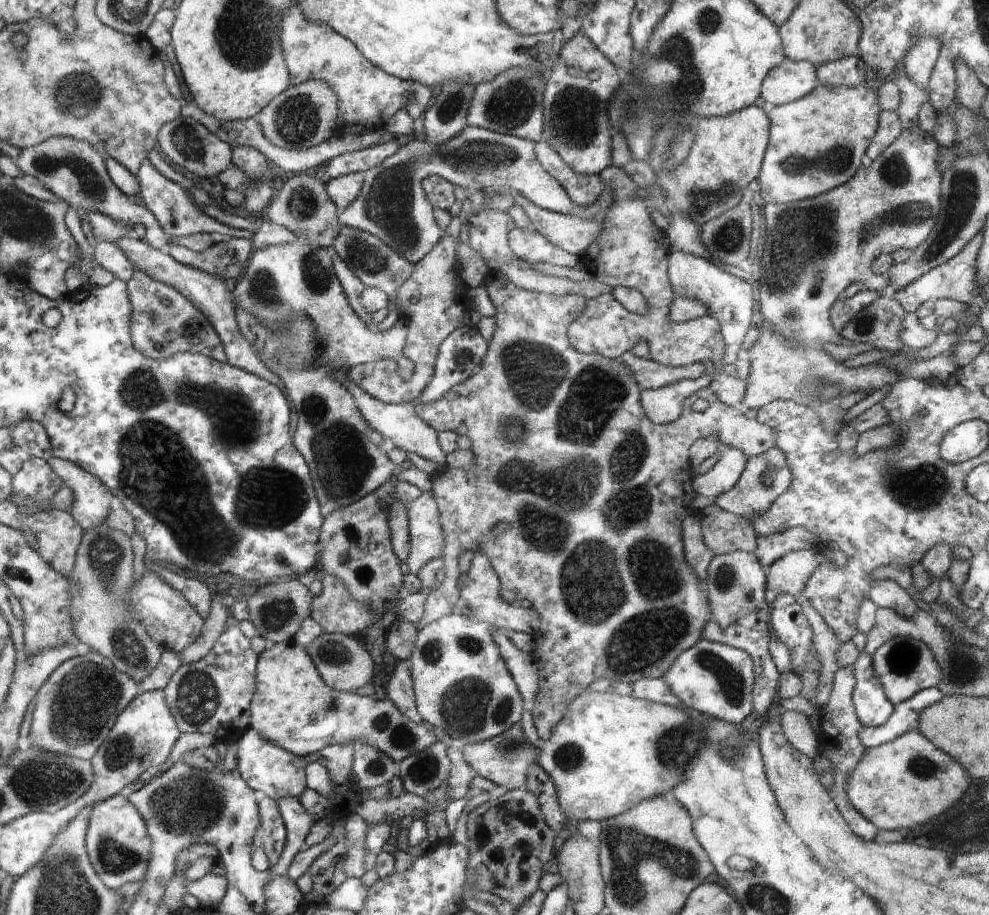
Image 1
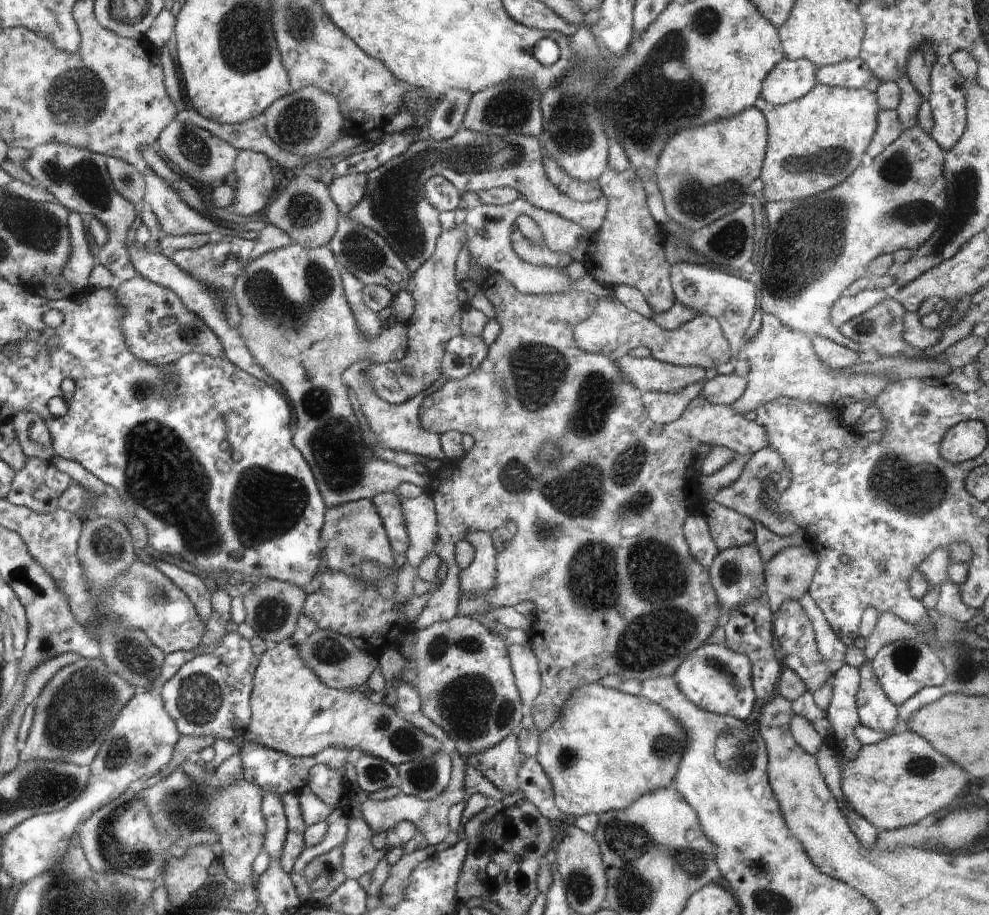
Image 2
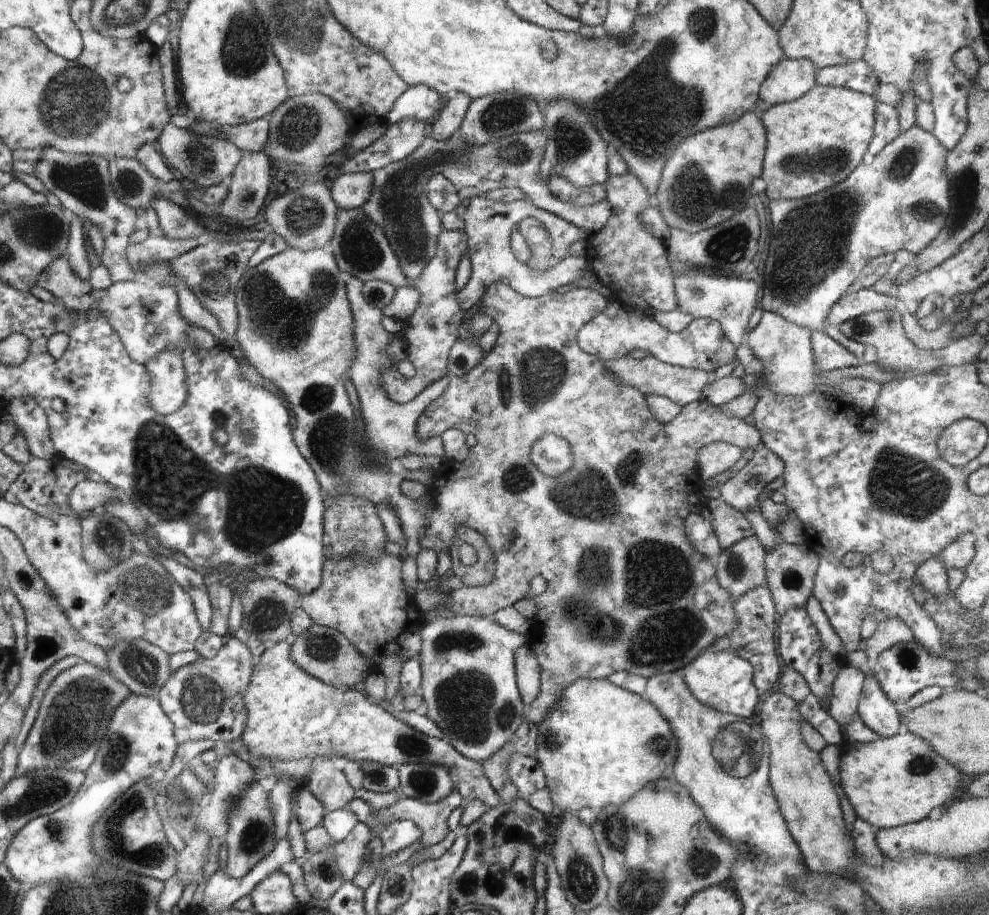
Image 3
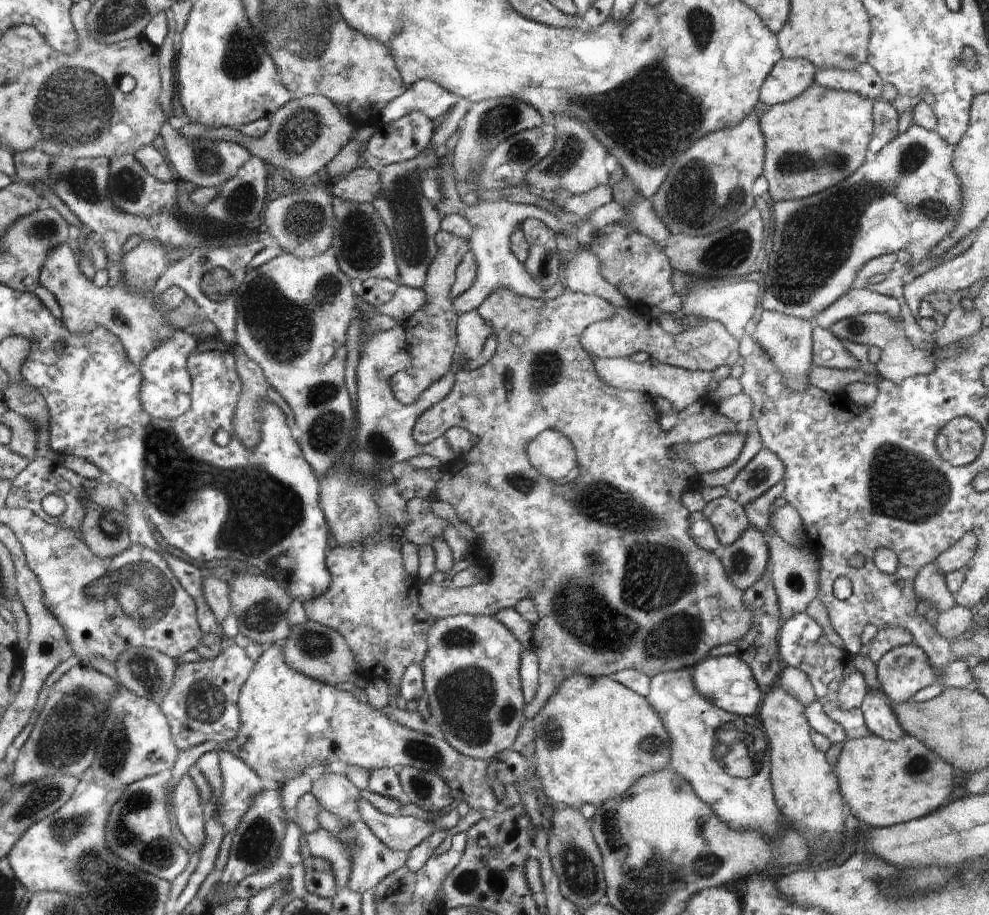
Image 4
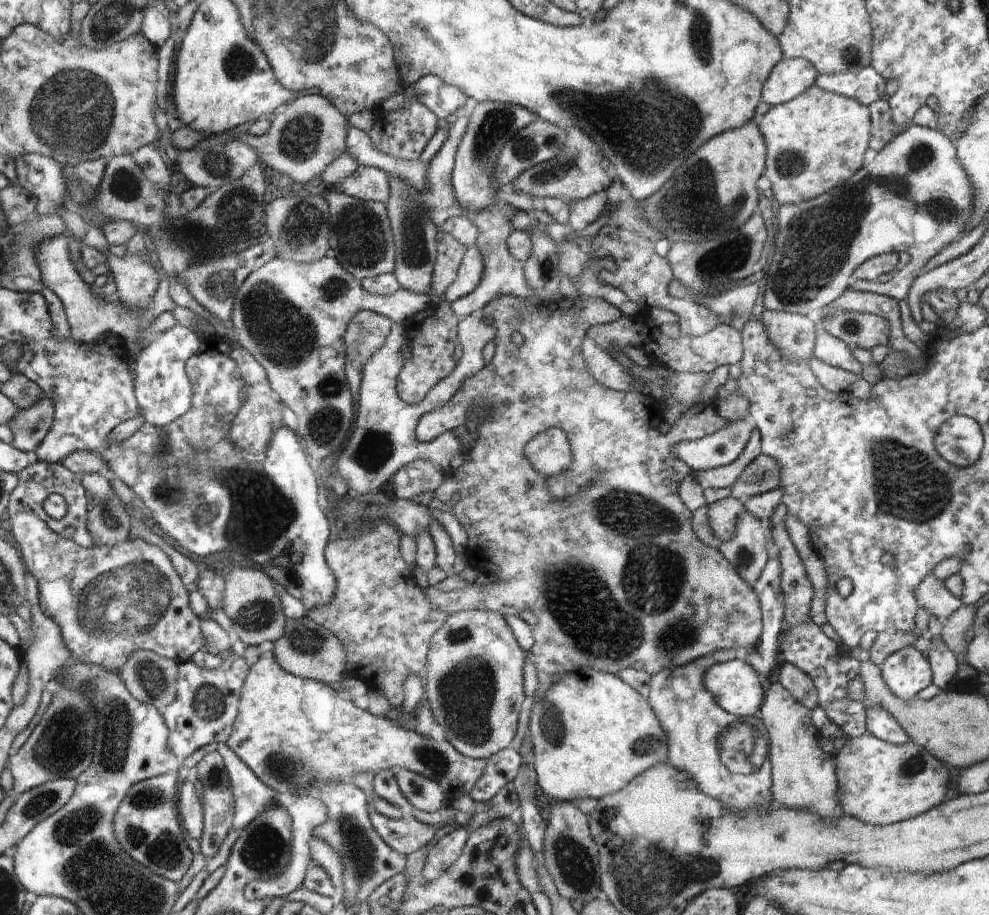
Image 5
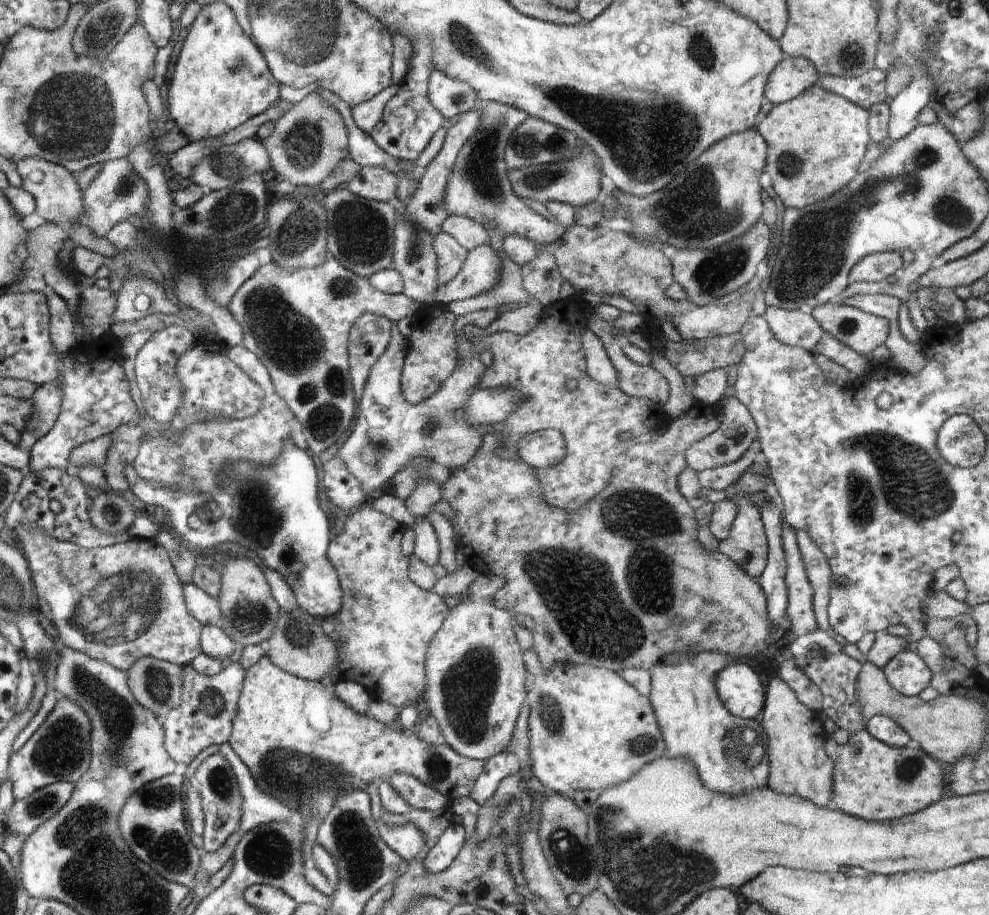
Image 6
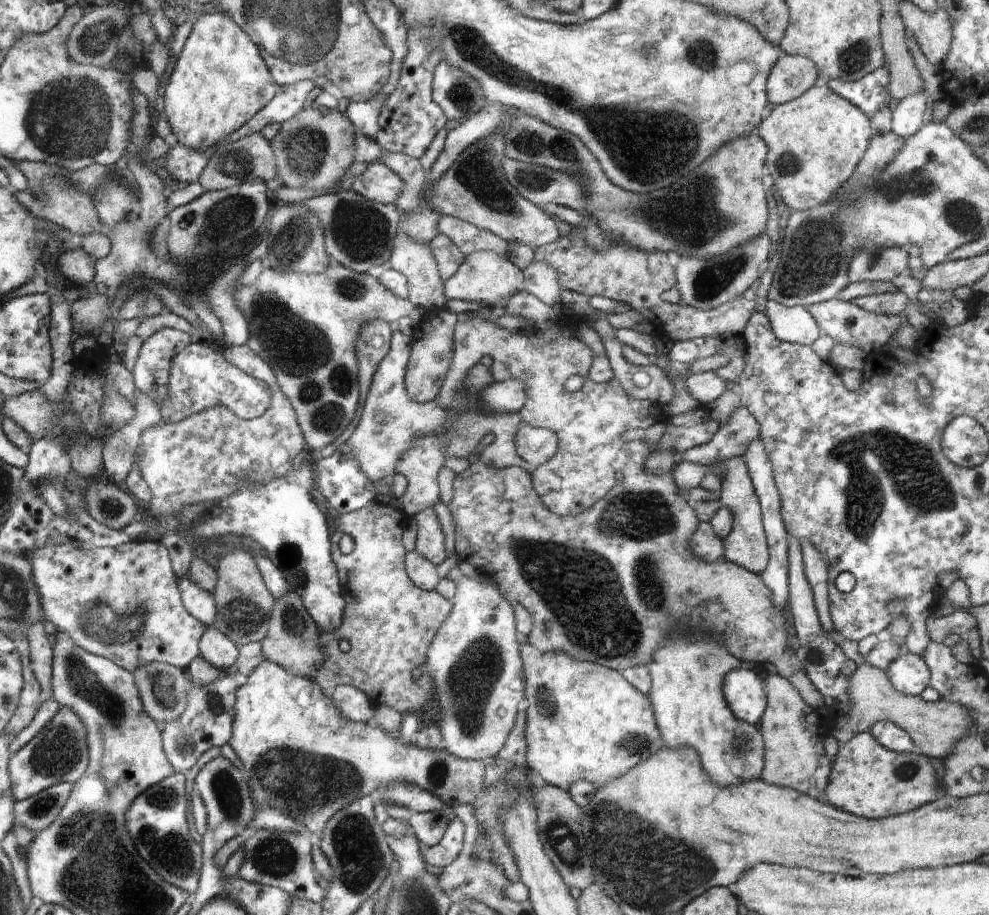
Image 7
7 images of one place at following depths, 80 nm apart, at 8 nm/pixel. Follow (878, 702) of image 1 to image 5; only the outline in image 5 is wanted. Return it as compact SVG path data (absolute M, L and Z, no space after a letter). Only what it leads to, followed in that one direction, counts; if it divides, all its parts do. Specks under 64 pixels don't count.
M865 707L865 717L867 732L876 738L895 745L903 745L910 740L907 732L882 707Z

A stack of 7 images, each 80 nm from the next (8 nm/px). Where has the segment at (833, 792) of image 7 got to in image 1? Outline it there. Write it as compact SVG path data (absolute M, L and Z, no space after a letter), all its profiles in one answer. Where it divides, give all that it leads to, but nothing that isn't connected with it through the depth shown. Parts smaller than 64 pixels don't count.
M908 731L880 747L866 749L858 766L850 772L846 782L846 795L850 804L880 831L908 831L922 826L938 814L946 812L964 797L973 779L954 758L939 750L919 731Z

